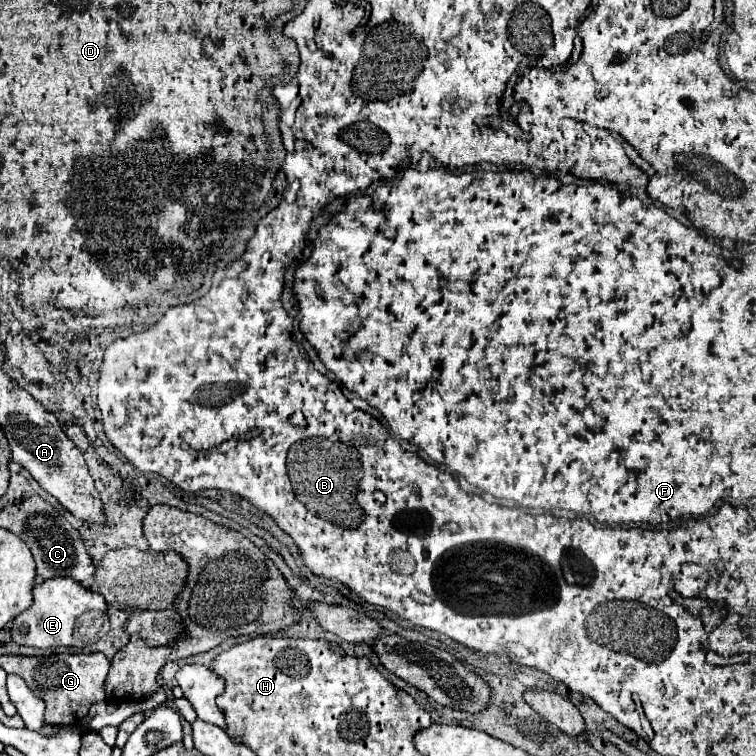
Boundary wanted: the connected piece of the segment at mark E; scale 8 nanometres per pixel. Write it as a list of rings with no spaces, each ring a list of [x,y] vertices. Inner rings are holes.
[[[53,577],[43,581],[41,585],[35,585],[33,589],[33,605],[19,613],[19,617],[13,619],[11,625],[11,633],[13,633],[13,641],[19,645],[31,645],[31,647],[85,647],[85,641],[79,641],[73,637],[73,627],[75,621],[81,613],[91,611],[91,609],[107,609],[105,599],[83,587],[79,581],[71,581],[71,577]]]

